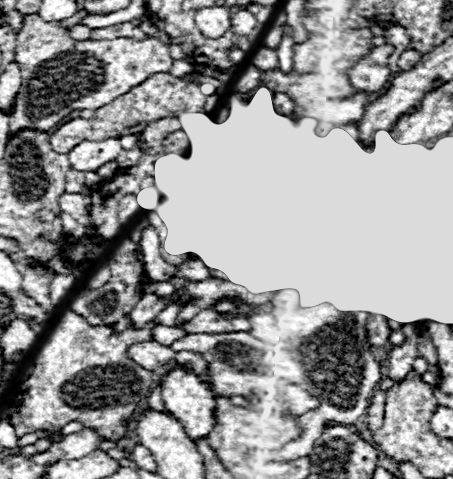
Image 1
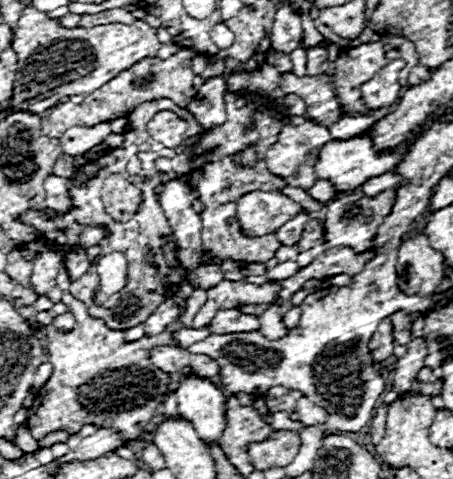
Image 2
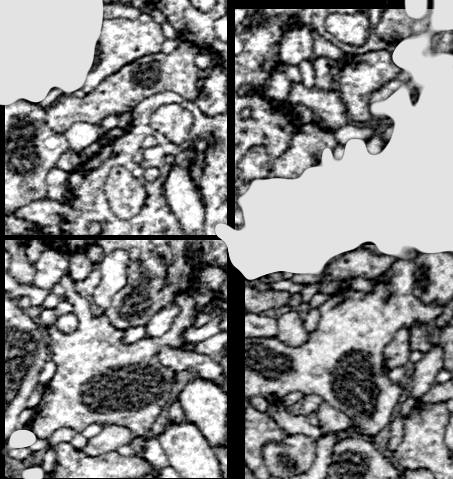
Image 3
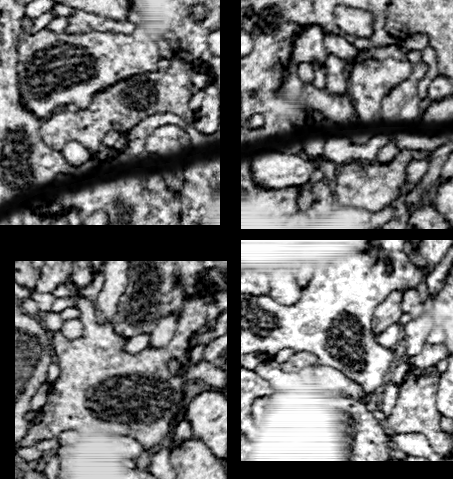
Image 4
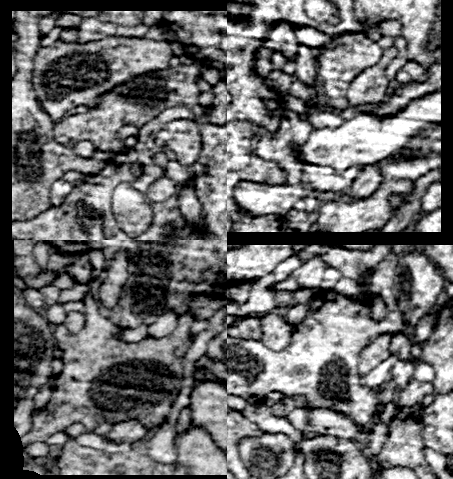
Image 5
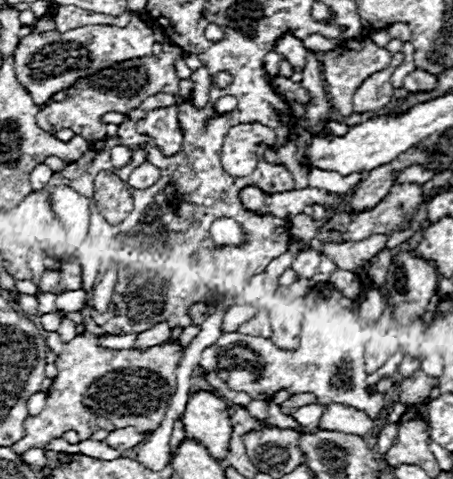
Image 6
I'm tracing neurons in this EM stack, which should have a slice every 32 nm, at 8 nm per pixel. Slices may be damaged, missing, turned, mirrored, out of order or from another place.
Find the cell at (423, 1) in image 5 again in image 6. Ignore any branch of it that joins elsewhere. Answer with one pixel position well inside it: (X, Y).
(451, 14)

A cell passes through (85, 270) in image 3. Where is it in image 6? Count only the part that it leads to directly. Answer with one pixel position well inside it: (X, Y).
(70, 275)

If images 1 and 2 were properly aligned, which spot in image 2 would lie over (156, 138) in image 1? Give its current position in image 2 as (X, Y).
(143, 121)

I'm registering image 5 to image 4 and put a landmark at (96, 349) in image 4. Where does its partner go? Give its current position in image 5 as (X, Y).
(98, 340)

